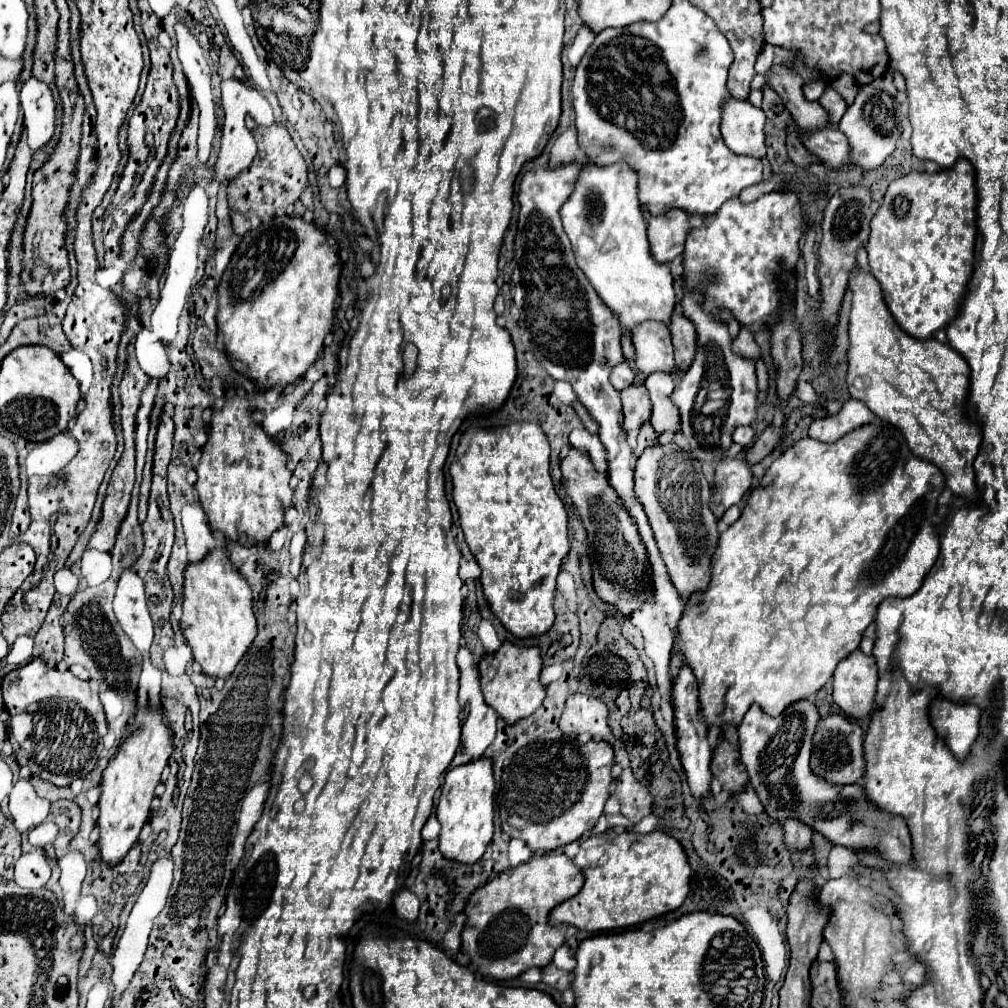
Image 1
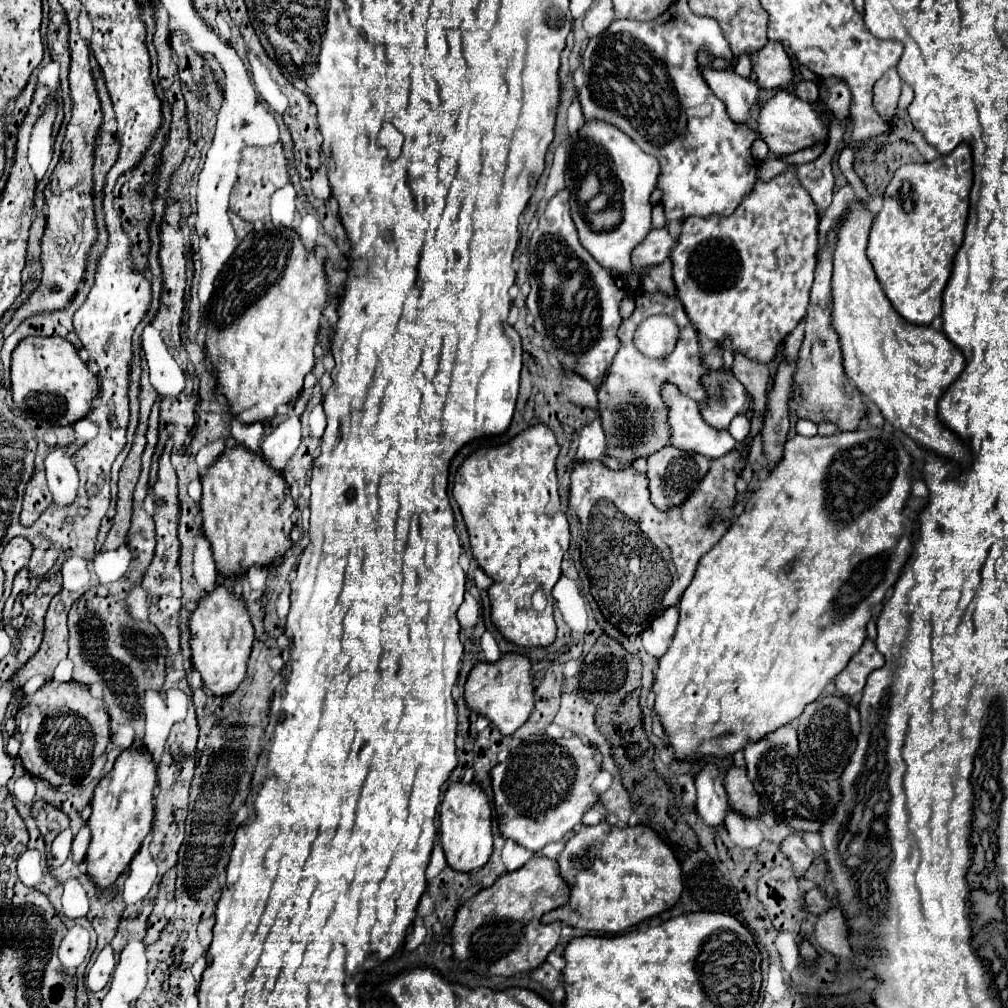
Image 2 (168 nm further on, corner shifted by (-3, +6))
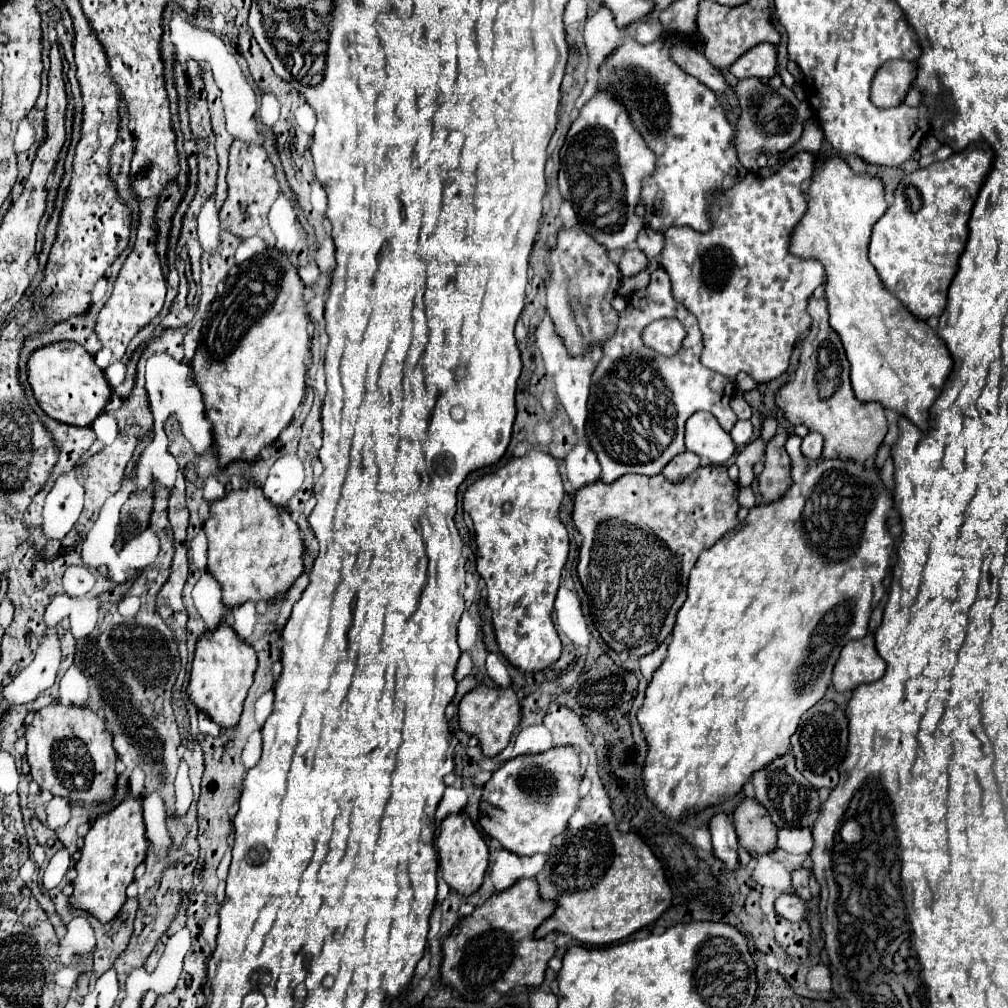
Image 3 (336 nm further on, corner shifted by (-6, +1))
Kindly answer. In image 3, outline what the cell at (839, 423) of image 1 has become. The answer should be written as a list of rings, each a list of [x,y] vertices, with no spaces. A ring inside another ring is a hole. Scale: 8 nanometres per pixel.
[[[808,433],[802,439],[802,451],[810,459],[818,459],[822,455],[822,447],[824,447],[824,439],[820,437],[820,433]]]

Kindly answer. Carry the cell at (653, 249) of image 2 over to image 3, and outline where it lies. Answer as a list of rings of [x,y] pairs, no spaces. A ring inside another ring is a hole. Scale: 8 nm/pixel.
[[[630,247],[630,249],[624,251],[618,267],[620,267],[620,273],[622,273],[624,277],[634,277],[634,275],[638,275],[640,271],[648,269],[648,259],[646,259],[644,251],[640,251],[640,249],[636,249],[636,247],[634,247],[634,249]]]

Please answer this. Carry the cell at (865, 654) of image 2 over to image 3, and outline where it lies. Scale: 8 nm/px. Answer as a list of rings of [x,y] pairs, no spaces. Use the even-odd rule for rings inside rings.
[[[868,633],[864,639],[848,641],[834,667],[832,685],[838,693],[854,691],[858,685],[872,683],[884,675],[886,663],[876,651],[874,635]]]

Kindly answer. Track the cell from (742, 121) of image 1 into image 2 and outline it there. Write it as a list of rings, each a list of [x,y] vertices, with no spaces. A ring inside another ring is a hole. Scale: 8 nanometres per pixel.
[[[705,66],[701,74],[709,88],[715,92],[715,96],[725,102],[731,120],[745,122],[751,106],[757,100],[760,89],[757,80],[743,78],[733,70],[713,70],[709,66]]]

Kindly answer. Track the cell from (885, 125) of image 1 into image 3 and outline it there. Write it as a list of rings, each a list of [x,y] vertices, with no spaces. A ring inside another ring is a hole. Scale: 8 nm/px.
[[[886,61],[872,81],[872,103],[882,107],[896,107],[904,101],[912,85],[916,65],[910,61]]]

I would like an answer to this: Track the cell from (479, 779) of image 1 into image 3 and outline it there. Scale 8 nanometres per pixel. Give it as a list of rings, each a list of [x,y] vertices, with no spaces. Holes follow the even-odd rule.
[[[464,811],[450,813],[440,823],[440,835],[436,837],[436,845],[438,845],[440,865],[444,871],[444,881],[462,895],[472,895],[474,891],[478,891],[482,885],[484,873],[488,869],[490,853],[488,853],[488,845],[484,843],[480,831],[474,827],[472,819]]]

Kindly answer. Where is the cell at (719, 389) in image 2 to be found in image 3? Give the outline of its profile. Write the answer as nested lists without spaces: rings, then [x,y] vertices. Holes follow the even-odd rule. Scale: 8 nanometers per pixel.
[[[734,395],[734,399],[730,401],[730,407],[732,407],[732,411],[736,413],[738,419],[750,419],[750,415],[752,415],[752,409],[750,409],[750,405],[742,399],[742,395]]]

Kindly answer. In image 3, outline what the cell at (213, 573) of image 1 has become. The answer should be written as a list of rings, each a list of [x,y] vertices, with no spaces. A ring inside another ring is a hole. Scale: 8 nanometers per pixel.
[[[220,621],[212,633],[204,633],[198,637],[196,655],[192,661],[192,673],[188,683],[190,701],[206,711],[210,719],[214,719],[222,729],[234,727],[242,713],[242,703],[252,685],[252,677],[256,671],[256,651],[238,637],[238,633],[226,623]]]

